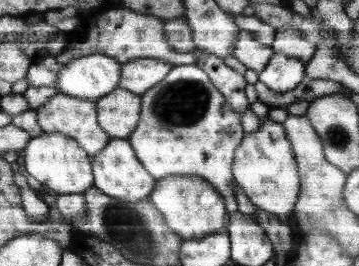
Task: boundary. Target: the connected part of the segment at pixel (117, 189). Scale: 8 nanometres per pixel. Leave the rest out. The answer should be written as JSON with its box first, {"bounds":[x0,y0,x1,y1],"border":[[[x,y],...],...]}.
{"bounds":[90,138,157,203],"border":[[[111,138],[98,154],[90,156],[90,160],[96,188],[105,195],[125,200],[125,203],[139,203],[149,199],[157,186],[157,179],[146,170],[129,139]]]}

